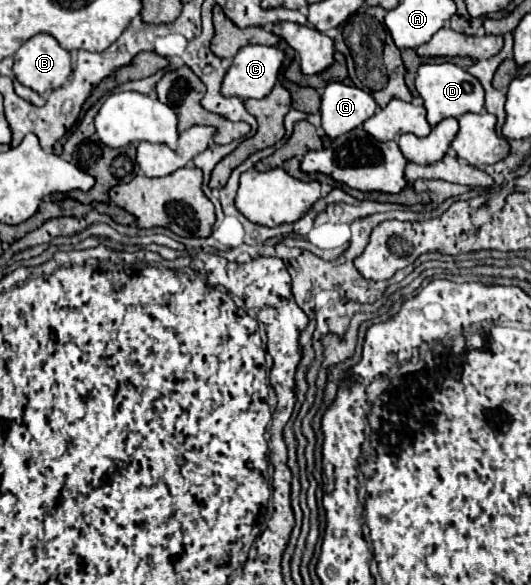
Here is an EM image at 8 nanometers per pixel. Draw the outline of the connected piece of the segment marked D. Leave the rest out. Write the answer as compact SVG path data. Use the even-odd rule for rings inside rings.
M426 63L418 67L416 91L424 99L428 123L434 127L446 117L462 117L464 113L480 113L484 109L484 89L476 77L452 63Z

